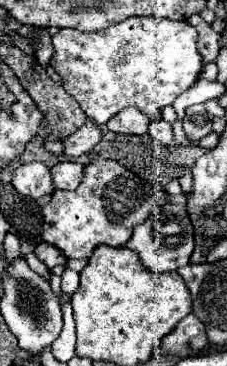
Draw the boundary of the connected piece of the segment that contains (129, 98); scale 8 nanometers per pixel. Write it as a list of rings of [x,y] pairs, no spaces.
[[[128,17],[126,21],[96,33],[60,29],[52,37],[52,67],[64,79],[64,89],[80,103],[82,111],[96,125],[108,123],[118,111],[126,107],[136,107],[138,111],[146,113],[150,121],[154,121],[160,119],[160,113],[166,105],[172,105],[180,93],[184,93],[198,81],[202,71],[202,57],[196,49],[196,37],[198,33],[190,23],[162,17]]]

